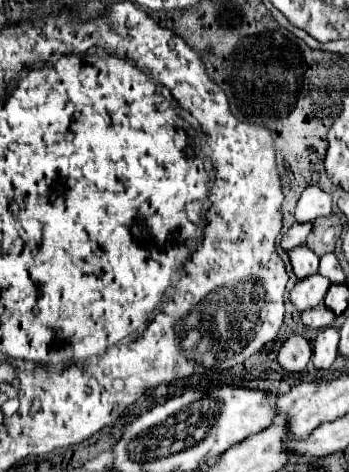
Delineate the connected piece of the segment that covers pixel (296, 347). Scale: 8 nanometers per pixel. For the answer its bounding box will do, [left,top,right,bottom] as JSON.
[277,335,313,373]

